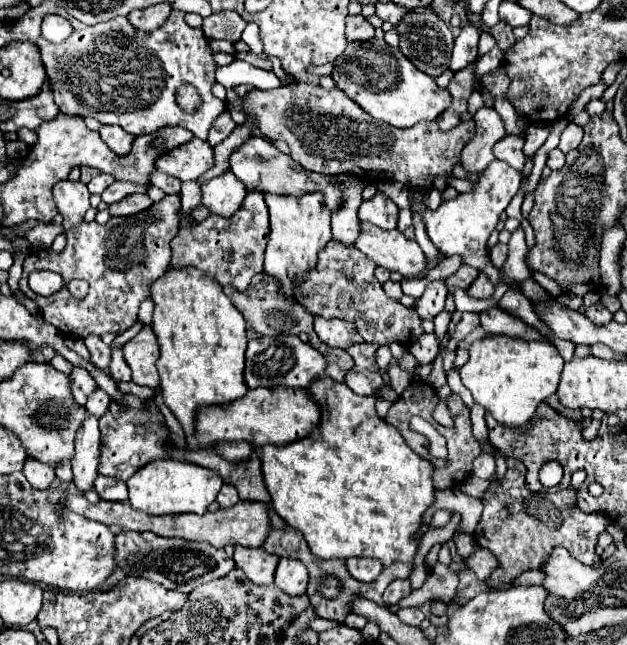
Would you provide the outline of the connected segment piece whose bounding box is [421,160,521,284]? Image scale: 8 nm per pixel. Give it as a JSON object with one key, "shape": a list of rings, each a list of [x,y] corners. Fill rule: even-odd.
{"shape":[[[493,160],[481,172],[481,176],[473,184],[471,192],[459,194],[457,198],[453,198],[449,202],[441,202],[441,206],[435,212],[423,208],[421,216],[425,220],[427,234],[429,234],[431,242],[435,244],[435,248],[439,252],[443,252],[445,256],[453,256],[453,254],[461,256],[463,264],[469,264],[469,266],[485,272],[493,284],[499,284],[502,274],[491,264],[487,250],[485,250],[485,242],[487,242],[489,234],[495,230],[501,212],[507,208],[511,198],[517,194],[519,184],[521,184],[521,174],[517,170],[513,170],[509,164],[505,164],[501,160]]]}

